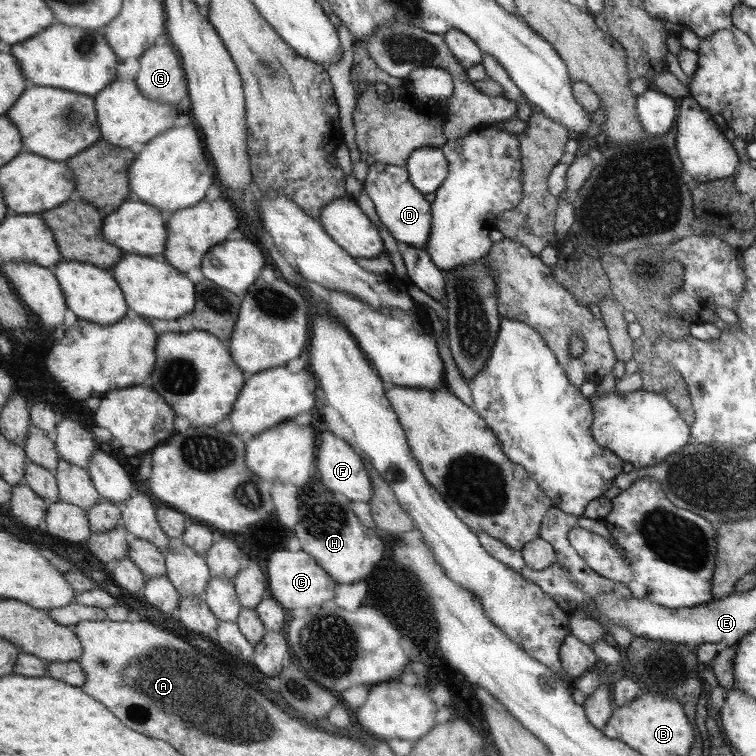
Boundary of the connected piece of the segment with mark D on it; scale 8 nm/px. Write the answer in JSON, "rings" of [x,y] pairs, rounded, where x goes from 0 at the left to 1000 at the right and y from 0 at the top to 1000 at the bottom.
{"rings":[[[497,214],[488,220],[479,242],[487,262],[495,269],[501,291],[525,320],[560,328],[566,324],[574,286],[569,286],[569,267],[561,262],[560,253],[554,253],[544,241],[537,220]]]}

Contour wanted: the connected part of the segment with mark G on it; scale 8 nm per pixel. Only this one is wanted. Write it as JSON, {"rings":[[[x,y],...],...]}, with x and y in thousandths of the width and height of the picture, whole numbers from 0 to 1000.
{"rings":[[[200,61],[184,75],[185,93],[180,101],[185,122],[198,132],[231,140],[246,130],[246,97],[238,87],[235,66],[228,61]]]}

